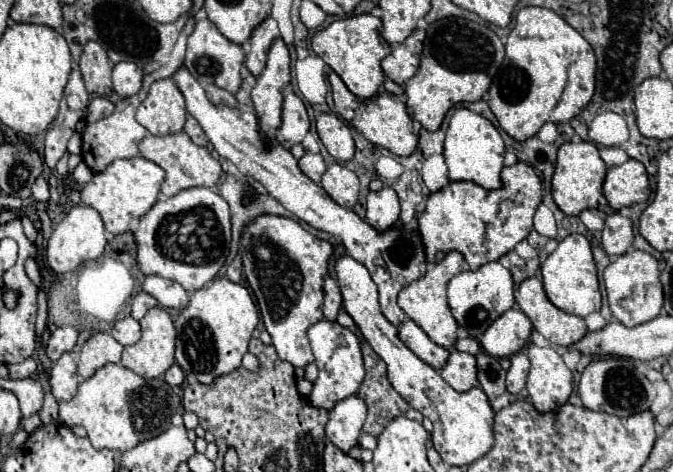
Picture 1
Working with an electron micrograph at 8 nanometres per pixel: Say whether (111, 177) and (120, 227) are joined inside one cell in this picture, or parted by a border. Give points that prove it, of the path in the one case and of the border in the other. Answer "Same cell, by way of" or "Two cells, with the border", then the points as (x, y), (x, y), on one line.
Same cell, by way of (124, 222)

